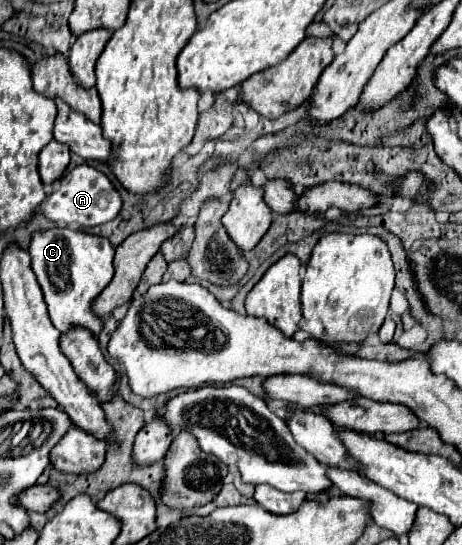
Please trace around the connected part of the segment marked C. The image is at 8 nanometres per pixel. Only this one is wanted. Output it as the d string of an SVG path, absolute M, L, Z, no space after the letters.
M53 228L33 234L29 254L31 268L43 290L53 326L63 334L75 326L81 326L91 330L91 334L97 338L103 330L103 322L91 310L91 304L113 278L115 248L107 242L107 238L69 228Z

